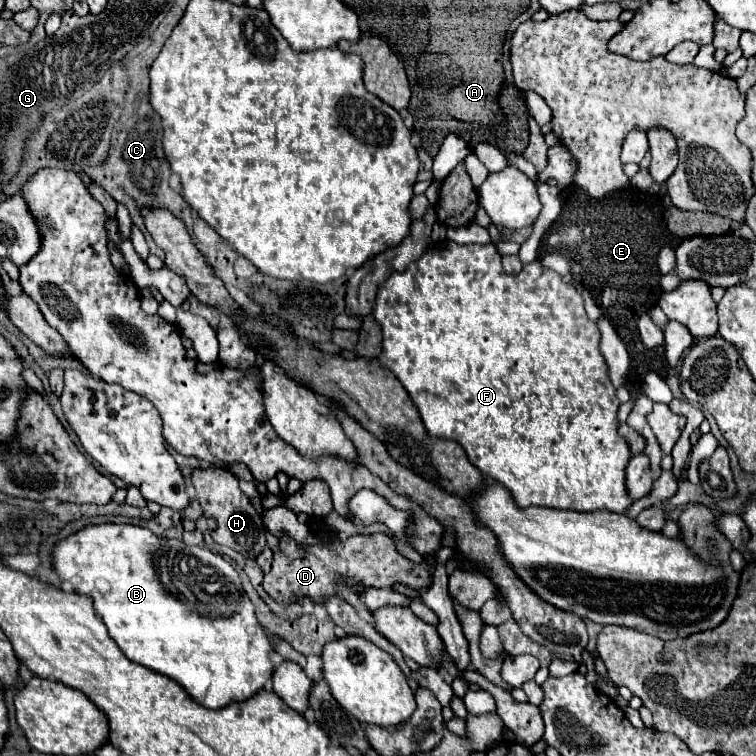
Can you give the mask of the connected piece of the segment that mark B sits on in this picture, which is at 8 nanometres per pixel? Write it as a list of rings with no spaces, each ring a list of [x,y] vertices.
[[[104,523],[104,525],[84,527],[76,535],[70,535],[68,539],[60,541],[54,547],[54,565],[56,565],[56,573],[58,573],[58,577],[62,581],[70,581],[70,579],[76,577],[78,579],[76,591],[78,593],[84,593],[84,595],[90,595],[94,599],[96,613],[100,615],[100,619],[108,627],[110,637],[116,641],[116,645],[120,647],[120,651],[126,657],[130,657],[132,661],[136,661],[136,663],[140,663],[140,665],[144,665],[144,667],[148,667],[148,669],[152,669],[156,673],[162,673],[162,675],[174,679],[180,685],[184,685],[184,691],[188,691],[188,695],[196,703],[200,703],[200,705],[204,705],[208,709],[222,709],[222,707],[230,705],[232,701],[244,701],[244,699],[256,695],[258,691],[262,691],[266,687],[268,679],[272,677],[272,673],[274,673],[274,665],[270,661],[270,653],[274,651],[272,641],[270,641],[268,633],[262,629],[262,625],[258,623],[258,619],[254,615],[254,605],[248,599],[246,591],[242,589],[240,577],[234,571],[234,567],[226,559],[222,559],[220,555],[212,553],[210,549],[206,549],[202,545],[188,547],[184,541],[178,541],[178,539],[156,537],[152,531],[148,531],[144,527],[136,527],[136,525],[112,525],[112,523]]]

